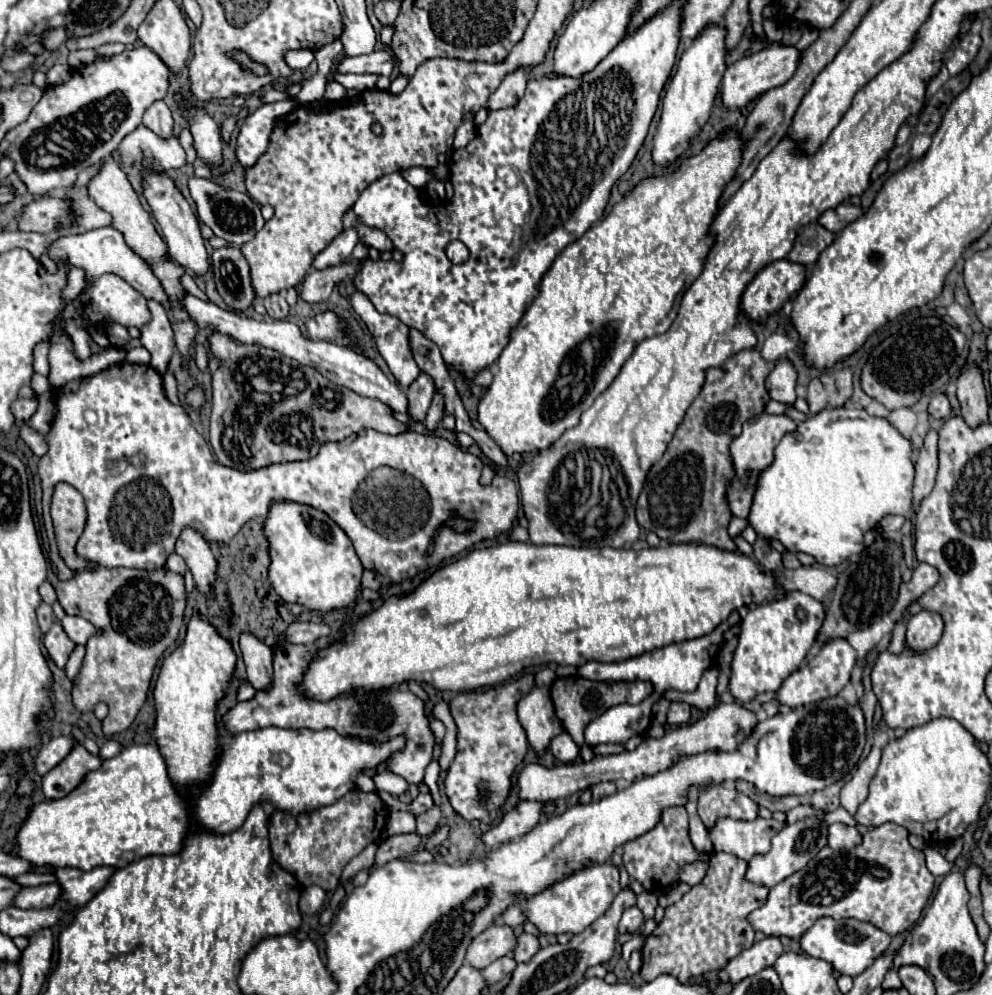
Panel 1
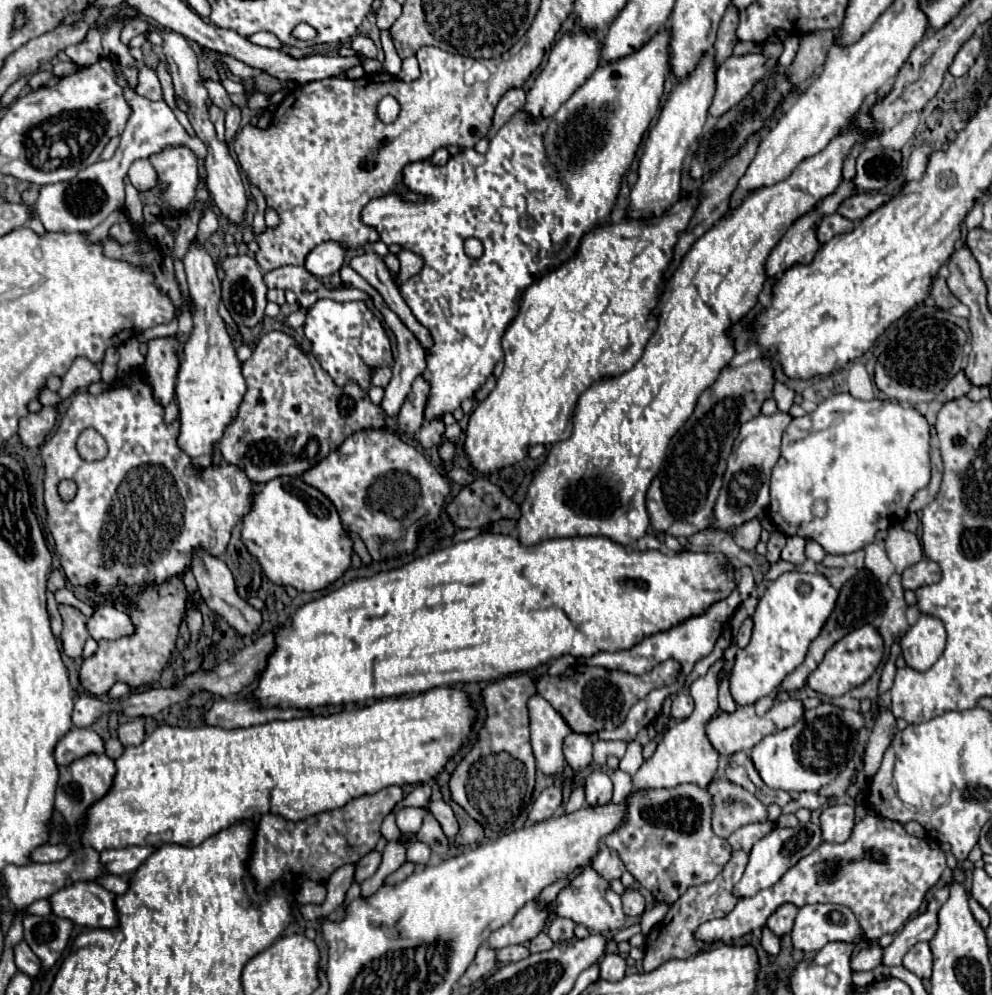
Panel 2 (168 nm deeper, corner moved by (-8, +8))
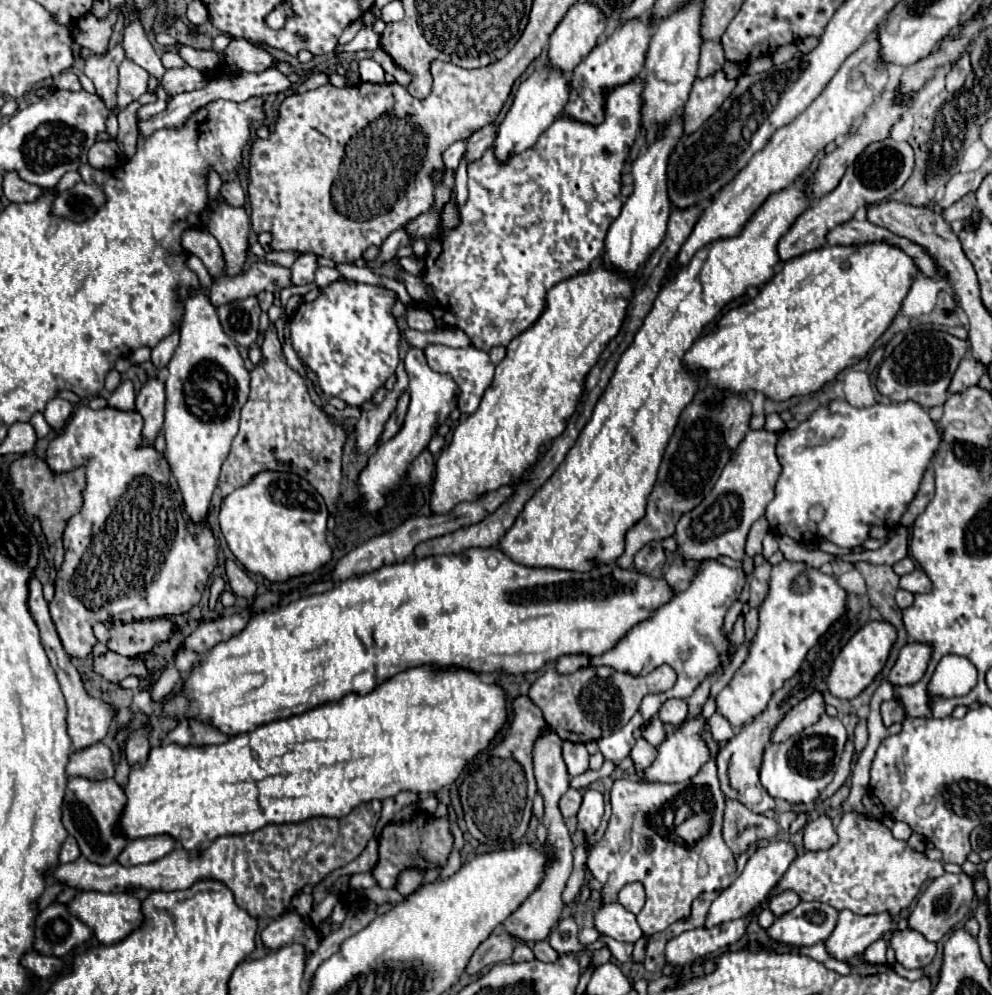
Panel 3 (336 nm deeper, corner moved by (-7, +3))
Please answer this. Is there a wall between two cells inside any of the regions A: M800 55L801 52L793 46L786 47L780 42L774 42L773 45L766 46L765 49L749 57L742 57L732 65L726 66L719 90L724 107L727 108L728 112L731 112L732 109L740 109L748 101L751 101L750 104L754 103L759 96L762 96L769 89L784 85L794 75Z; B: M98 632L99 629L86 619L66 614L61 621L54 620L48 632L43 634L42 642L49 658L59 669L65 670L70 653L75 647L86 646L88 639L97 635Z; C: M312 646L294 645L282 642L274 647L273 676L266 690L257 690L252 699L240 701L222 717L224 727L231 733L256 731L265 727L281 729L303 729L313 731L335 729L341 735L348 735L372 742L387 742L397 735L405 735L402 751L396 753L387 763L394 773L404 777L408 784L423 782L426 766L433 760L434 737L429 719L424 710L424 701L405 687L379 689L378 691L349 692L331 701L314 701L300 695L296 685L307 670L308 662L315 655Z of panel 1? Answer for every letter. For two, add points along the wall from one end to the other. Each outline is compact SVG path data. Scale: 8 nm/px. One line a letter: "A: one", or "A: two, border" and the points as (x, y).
A: one
B: two, border (60, 621), (60, 625), (65, 633), (77, 644)
C: one

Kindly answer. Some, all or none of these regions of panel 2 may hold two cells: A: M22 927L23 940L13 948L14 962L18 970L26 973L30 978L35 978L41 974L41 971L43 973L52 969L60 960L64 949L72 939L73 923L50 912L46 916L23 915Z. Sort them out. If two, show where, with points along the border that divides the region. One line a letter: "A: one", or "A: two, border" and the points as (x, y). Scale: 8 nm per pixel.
A: two, border (23, 939), (37, 956), (41, 970)

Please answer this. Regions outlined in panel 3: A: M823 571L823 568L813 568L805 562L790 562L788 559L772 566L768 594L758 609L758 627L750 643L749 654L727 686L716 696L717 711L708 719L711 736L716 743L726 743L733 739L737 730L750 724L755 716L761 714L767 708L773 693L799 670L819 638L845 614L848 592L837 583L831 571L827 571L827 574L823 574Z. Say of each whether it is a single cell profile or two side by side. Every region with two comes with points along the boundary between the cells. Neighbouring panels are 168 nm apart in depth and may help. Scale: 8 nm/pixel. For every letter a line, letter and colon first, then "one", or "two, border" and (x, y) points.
A: two, border (716, 713), (721, 715), (736, 730)

